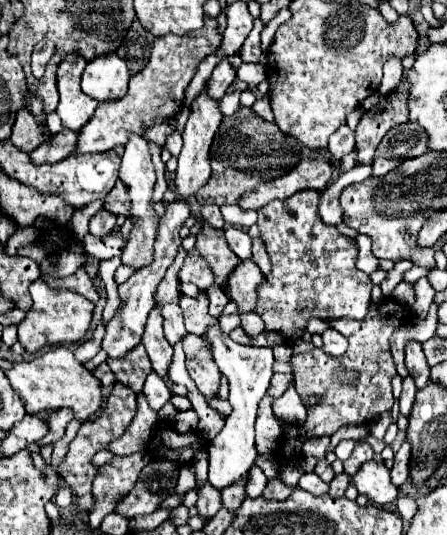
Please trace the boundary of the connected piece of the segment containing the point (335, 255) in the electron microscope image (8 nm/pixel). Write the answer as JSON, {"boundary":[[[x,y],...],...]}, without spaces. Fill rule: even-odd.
{"boundary":[[[301,190],[285,200],[273,200],[257,210],[257,226],[261,230],[261,240],[265,242],[267,254],[271,258],[273,270],[259,286],[257,314],[263,318],[267,330],[281,330],[287,338],[301,336],[309,318],[331,321],[341,317],[363,320],[371,304],[371,278],[357,268],[357,242],[339,234],[335,226],[327,226],[319,216],[319,190]]]}

